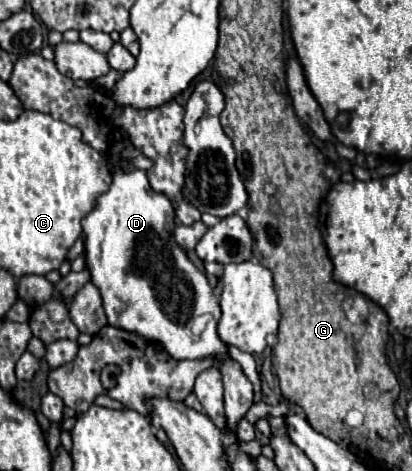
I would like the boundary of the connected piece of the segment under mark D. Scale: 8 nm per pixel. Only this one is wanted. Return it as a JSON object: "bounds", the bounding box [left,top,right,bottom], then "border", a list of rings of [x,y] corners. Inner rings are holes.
{"bounds":[81,168,229,360],"border":[[[117,168],[109,190],[97,198],[95,208],[81,224],[91,282],[101,292],[111,326],[159,342],[175,360],[229,360],[229,350],[217,336],[219,298],[213,294],[207,276],[175,244],[173,204],[165,194],[149,188],[145,170],[125,172],[125,168]],[[203,314],[211,314],[213,322],[209,322],[207,332],[195,336],[191,332],[193,320]]]}

